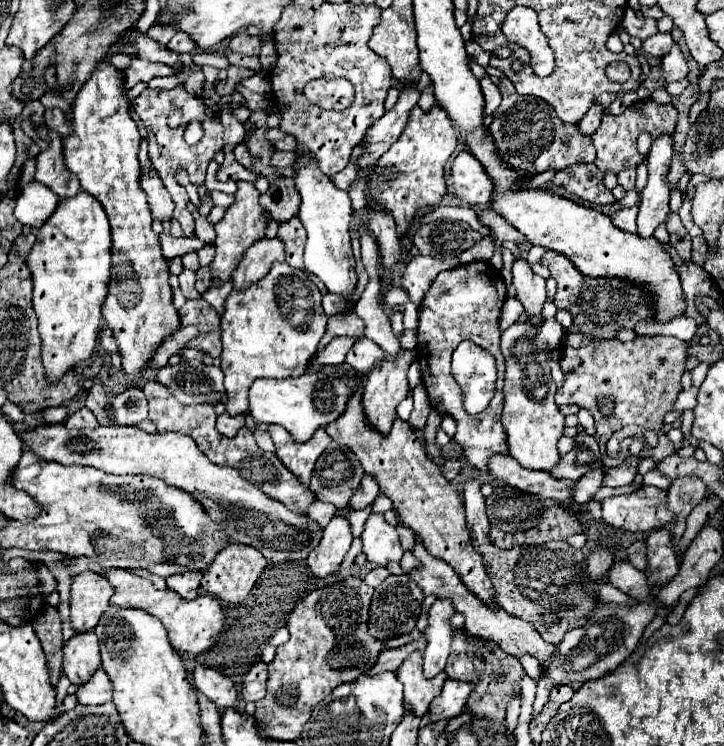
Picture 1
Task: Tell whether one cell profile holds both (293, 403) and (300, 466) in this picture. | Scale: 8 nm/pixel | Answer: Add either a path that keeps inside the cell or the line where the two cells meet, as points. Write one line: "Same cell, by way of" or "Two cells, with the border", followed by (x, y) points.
Two cells, with the border (272, 428), (289, 431), (291, 438), (295, 442), (309, 441), (320, 427), (325, 428)

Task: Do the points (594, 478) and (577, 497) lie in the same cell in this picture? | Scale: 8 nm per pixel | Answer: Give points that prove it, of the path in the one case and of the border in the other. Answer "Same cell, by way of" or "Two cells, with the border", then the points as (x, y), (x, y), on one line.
Same cell, by way of (584, 488)

